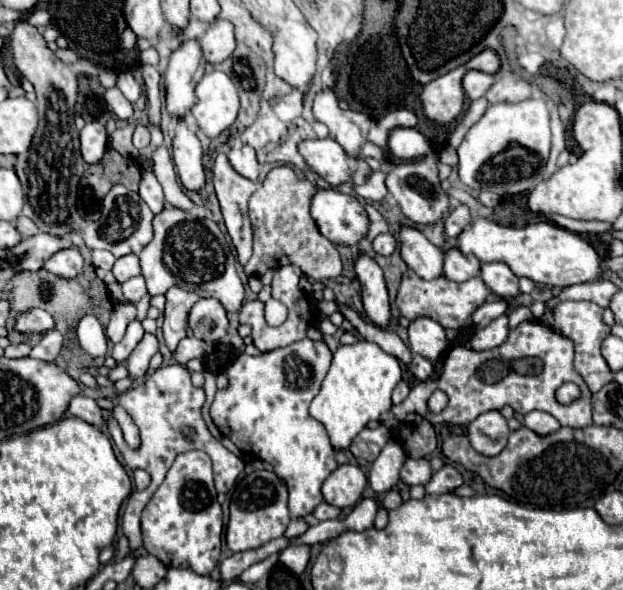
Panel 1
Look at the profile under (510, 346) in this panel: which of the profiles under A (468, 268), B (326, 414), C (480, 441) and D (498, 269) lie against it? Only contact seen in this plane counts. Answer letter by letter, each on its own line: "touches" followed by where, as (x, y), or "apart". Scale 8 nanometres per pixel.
A: apart
B: touches (394, 415)
C: touches (479, 415)
D: apart

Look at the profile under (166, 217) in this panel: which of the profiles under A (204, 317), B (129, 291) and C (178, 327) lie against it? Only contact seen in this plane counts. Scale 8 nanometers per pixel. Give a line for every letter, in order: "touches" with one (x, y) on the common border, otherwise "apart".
A: touches (218, 301)
B: touches (145, 283)
C: touches (184, 289)

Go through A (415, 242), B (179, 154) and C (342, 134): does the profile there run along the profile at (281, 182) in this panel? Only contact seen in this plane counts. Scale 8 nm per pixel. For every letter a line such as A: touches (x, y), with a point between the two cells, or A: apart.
A: apart
B: apart
C: apart

